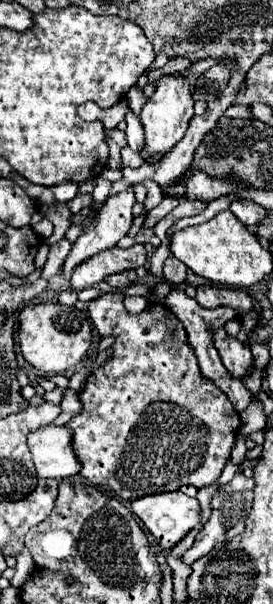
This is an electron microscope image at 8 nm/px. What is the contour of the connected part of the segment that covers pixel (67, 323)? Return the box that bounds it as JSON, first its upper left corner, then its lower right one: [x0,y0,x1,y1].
[19,303,93,375]

